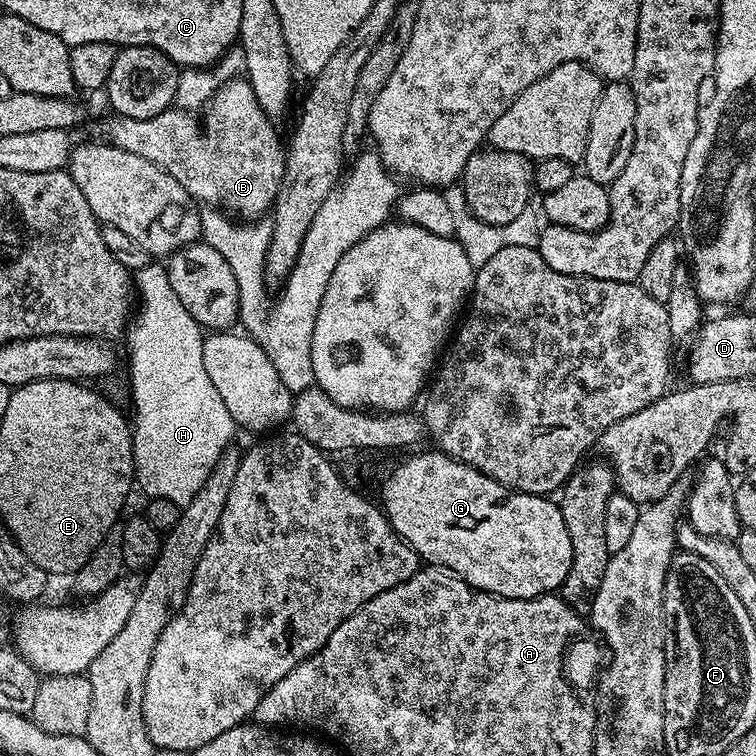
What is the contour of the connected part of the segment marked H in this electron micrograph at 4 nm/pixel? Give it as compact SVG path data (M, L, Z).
M149 262L145 268L135 269L134 288L138 293L138 307L126 336L132 350L132 400L136 406L132 429L134 480L145 492L145 497L169 499L183 506L202 490L202 484L210 478L218 458L233 443L232 431L236 432L238 427L206 374L202 362L205 333L190 310L182 306L178 294L174 294L167 267L160 262Z

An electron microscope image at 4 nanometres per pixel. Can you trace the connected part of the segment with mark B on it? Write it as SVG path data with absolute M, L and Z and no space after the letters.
M233 78L223 84L212 95L202 115L204 128L192 117L195 115L191 111L175 106L154 118L141 120L108 114L100 124L99 139L118 150L138 154L146 158L146 162L154 162L154 166L166 170L166 174L170 174L170 178L174 178L174 182L178 182L178 186L182 186L182 190L186 190L186 194L190 194L193 200L209 209L223 210L244 222L255 222L267 217L276 202L284 177L286 156L282 151L282 140L280 144L280 136L272 125L275 123L264 113L262 106L258 106L258 98L254 96L254 90L248 85L247 79Z

